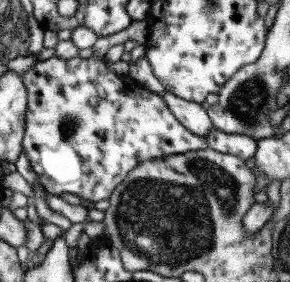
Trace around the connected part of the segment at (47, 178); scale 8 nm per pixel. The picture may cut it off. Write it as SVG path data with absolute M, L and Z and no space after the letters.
M97 56L83 59L57 57L39 60L23 77L28 100L22 152L29 158L33 171L45 192L53 196L70 193L85 201L109 200L112 192L141 162L211 148L221 153L238 155L247 160L254 157L258 141L240 133L225 133L213 126L204 138L191 133L172 114L166 101L139 84L123 85L123 81Z

